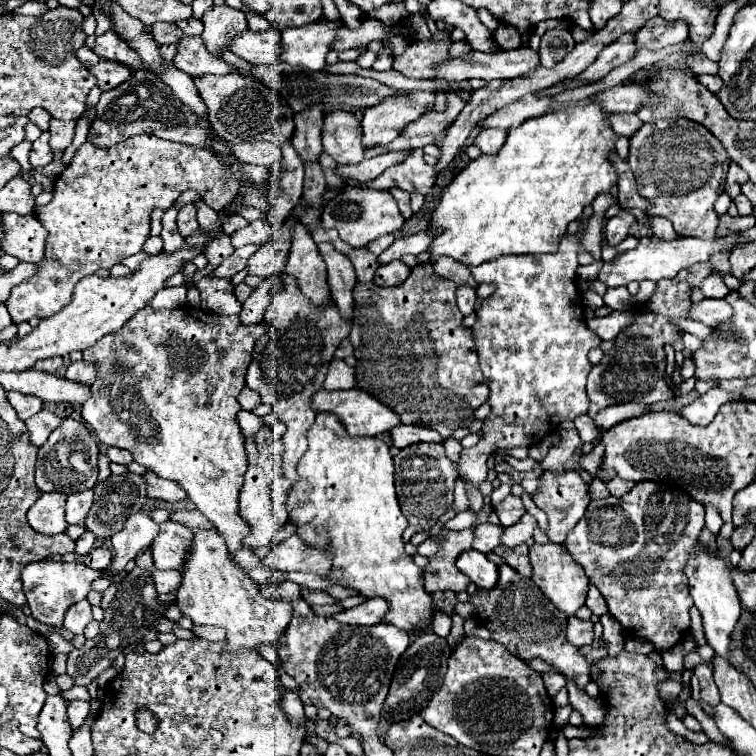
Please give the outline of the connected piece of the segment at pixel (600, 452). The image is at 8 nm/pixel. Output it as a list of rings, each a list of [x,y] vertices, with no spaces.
[[[596,445],[590,455],[586,455],[584,459],[580,459],[580,467],[586,469],[586,471],[590,471],[592,477],[596,477],[596,469],[600,469],[600,461],[604,461],[604,447]]]

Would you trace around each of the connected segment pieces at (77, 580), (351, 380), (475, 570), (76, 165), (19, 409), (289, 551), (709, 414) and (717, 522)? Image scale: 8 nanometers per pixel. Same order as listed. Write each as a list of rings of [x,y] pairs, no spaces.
[[[44,559],[44,561],[30,563],[20,571],[20,581],[24,585],[24,595],[28,599],[30,615],[38,623],[44,623],[44,625],[50,625],[50,627],[58,629],[62,637],[68,641],[72,641],[74,634],[63,625],[64,613],[68,611],[70,605],[86,599],[86,595],[90,591],[90,583],[98,577],[100,577],[100,571],[94,571],[94,569],[90,569],[90,567],[86,567],[84,563],[78,563],[78,561],[62,563],[62,561]]]
[[[332,359],[332,365],[328,367],[328,375],[324,379],[324,389],[336,391],[336,389],[354,389],[354,387],[356,387],[354,369],[340,359]]]
[[[476,549],[460,553],[456,567],[480,589],[492,589],[498,583],[498,567]]]
[[[136,135],[110,149],[98,149],[92,143],[84,143],[72,163],[66,167],[66,171],[56,177],[52,201],[44,207],[34,209],[34,215],[48,231],[46,255],[44,261],[40,261],[38,271],[28,281],[22,281],[12,289],[6,301],[12,323],[18,325],[22,321],[28,321],[30,317],[52,317],[72,301],[74,285],[84,275],[92,275],[98,269],[110,269],[124,257],[138,253],[148,239],[152,211],[166,211],[188,189],[198,191],[204,203],[208,203],[208,207],[216,211],[220,209],[220,205],[224,207],[224,201],[228,203],[234,199],[236,181],[232,181],[232,189],[224,185],[224,165],[220,165],[220,159],[214,157],[210,151],[164,141],[152,135]]]
[[[8,393],[8,401],[12,403],[12,407],[16,409],[16,415],[26,421],[28,417],[32,417],[34,413],[38,413],[42,409],[42,401],[38,397],[32,395],[22,395],[22,393]]]
[[[292,535],[271,550],[262,559],[262,565],[266,569],[282,571],[282,573],[302,571],[302,573],[324,575],[332,567],[332,555],[322,553],[320,549],[306,549],[306,545],[300,541],[300,537]]]
[[[714,387],[708,393],[700,395],[696,401],[692,401],[690,405],[686,405],[680,411],[680,415],[684,415],[692,425],[708,425],[718,413],[720,405],[724,405],[726,401],[740,399],[740,397],[742,397],[740,391],[724,391],[720,387]]]
[[[706,505],[706,527],[708,527],[712,533],[718,535],[722,523],[724,523],[724,521],[722,521],[720,513],[716,513],[716,509],[712,509],[712,505]]]

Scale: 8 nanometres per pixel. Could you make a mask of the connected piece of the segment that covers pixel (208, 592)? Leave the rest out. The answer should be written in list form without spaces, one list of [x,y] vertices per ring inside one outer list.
[[[216,529],[194,531],[194,541],[182,571],[182,585],[178,589],[176,605],[196,625],[216,625],[226,629],[224,653],[258,651],[260,645],[276,645],[288,629],[292,607],[284,601],[270,601],[260,597],[258,585],[248,579],[240,567],[228,559],[228,549]]]

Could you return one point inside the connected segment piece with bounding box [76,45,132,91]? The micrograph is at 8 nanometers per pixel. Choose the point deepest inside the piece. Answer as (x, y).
(109, 73)

